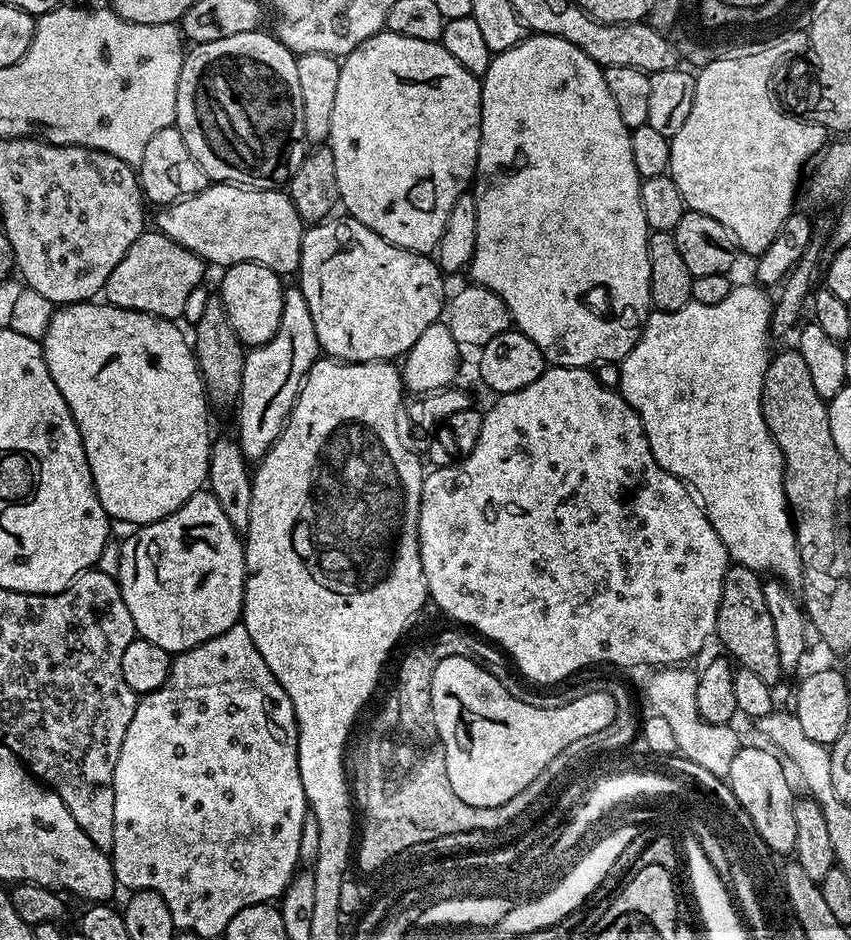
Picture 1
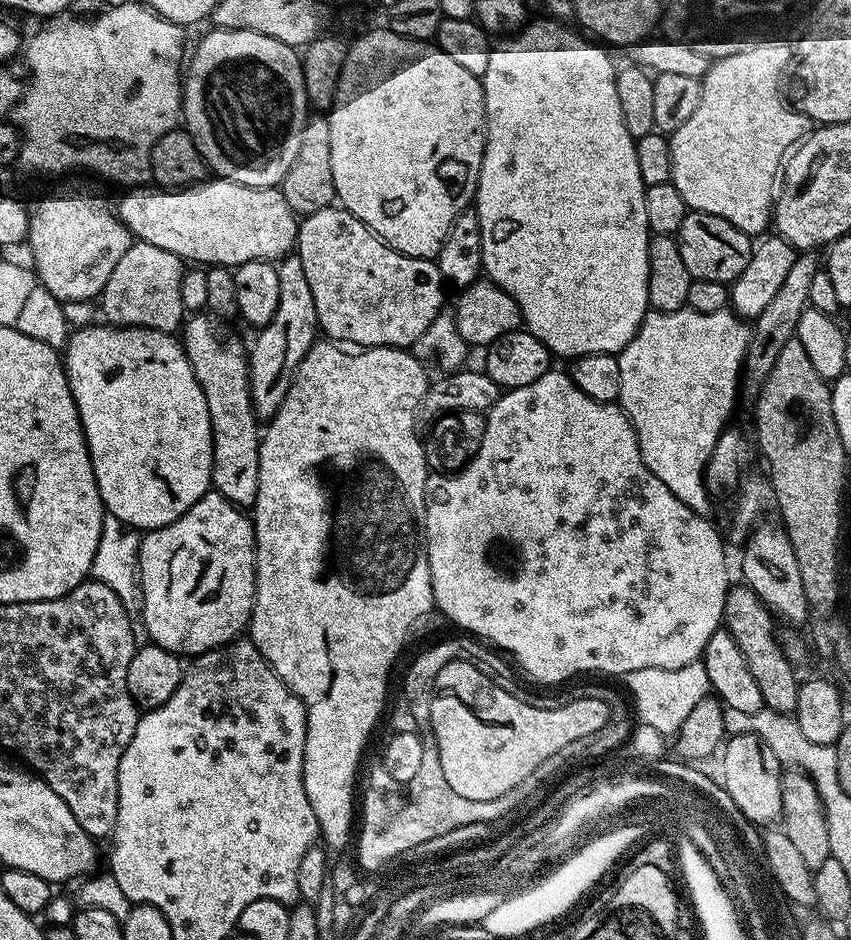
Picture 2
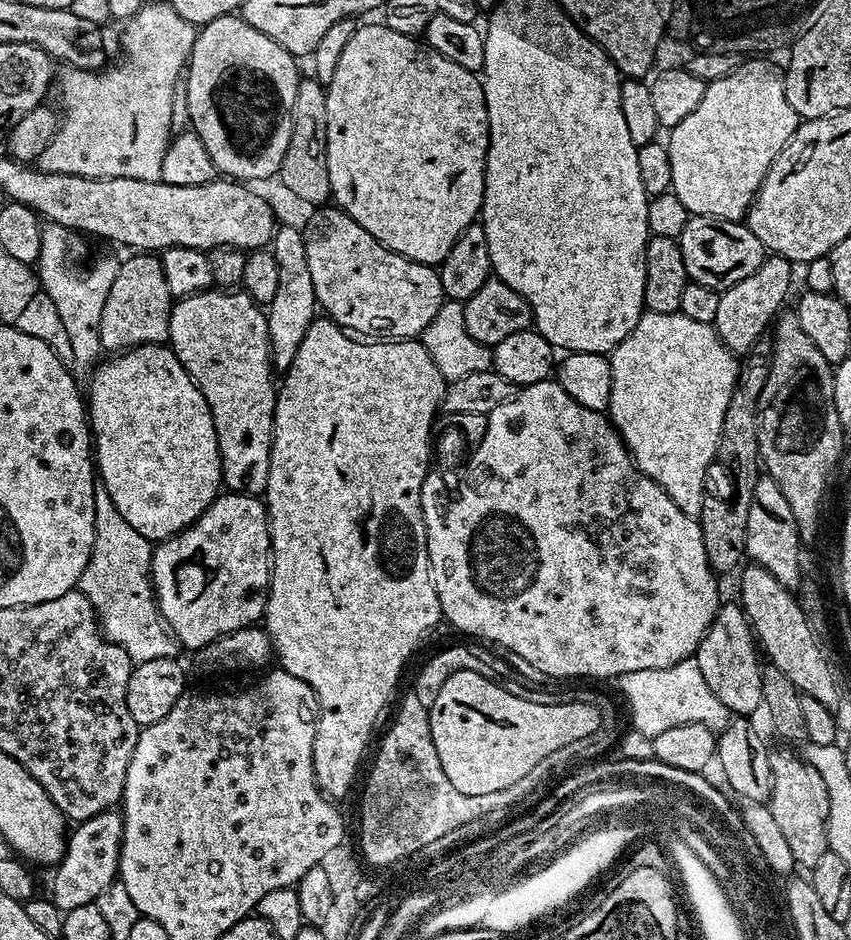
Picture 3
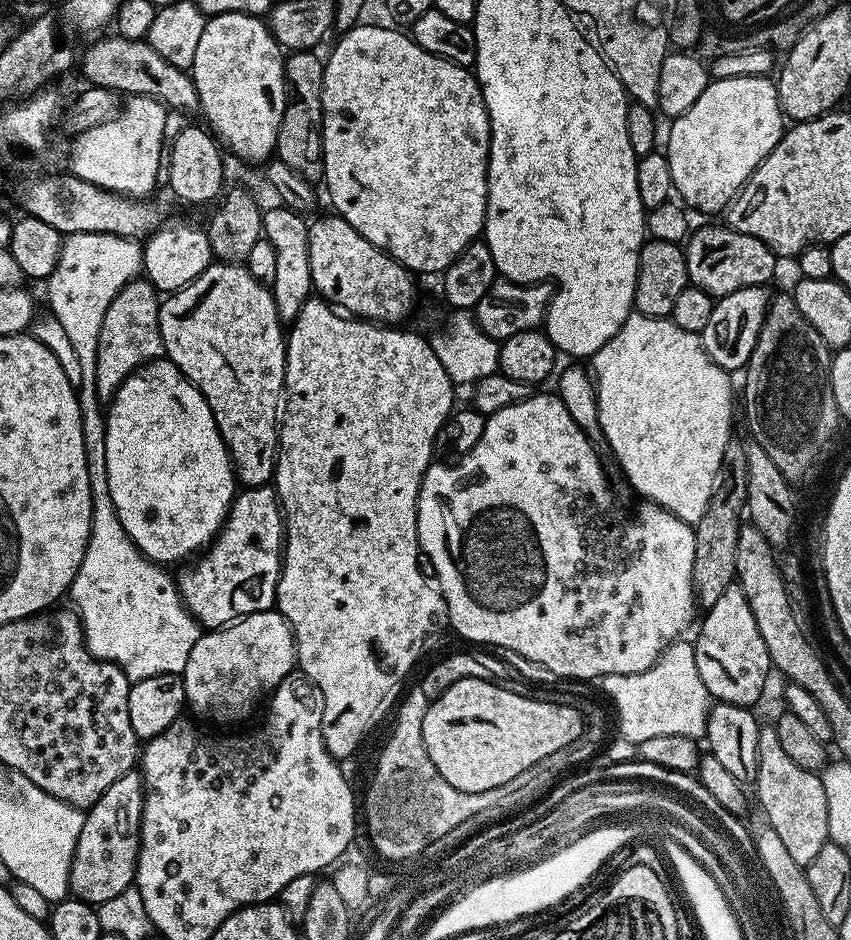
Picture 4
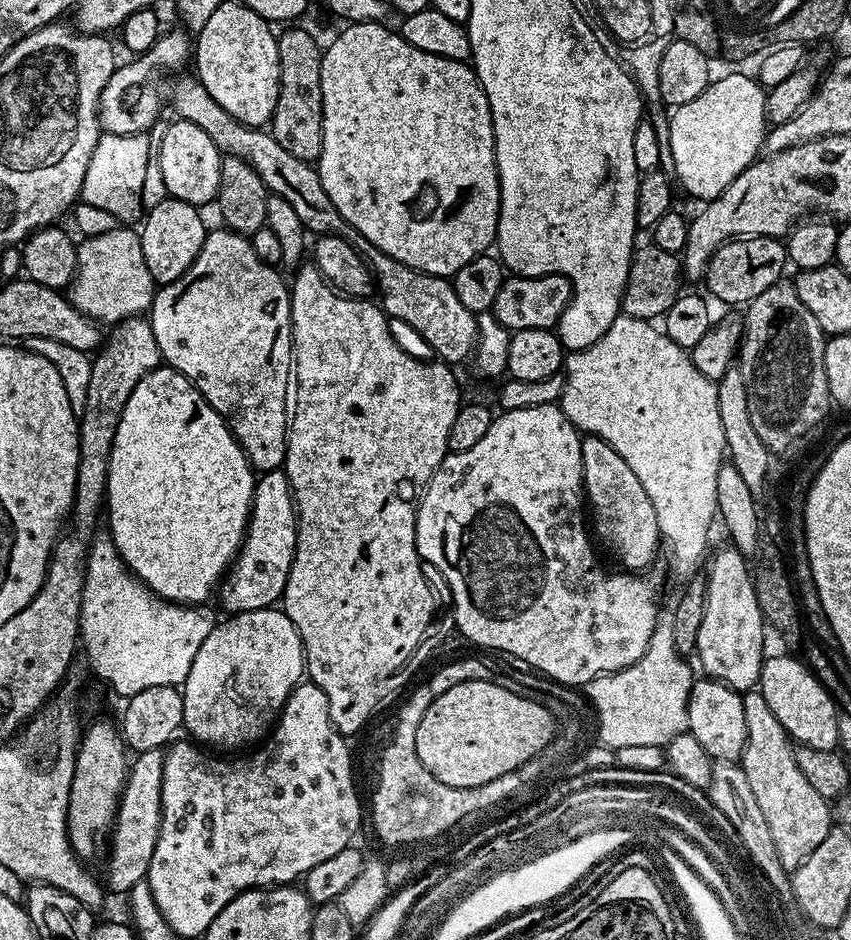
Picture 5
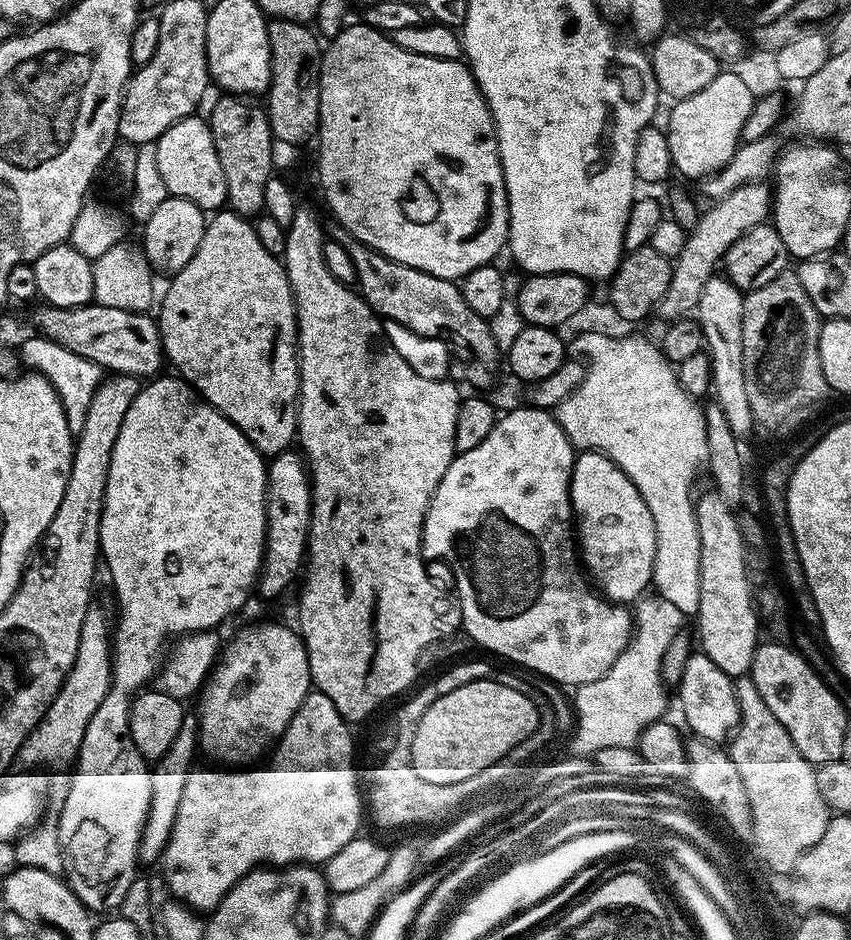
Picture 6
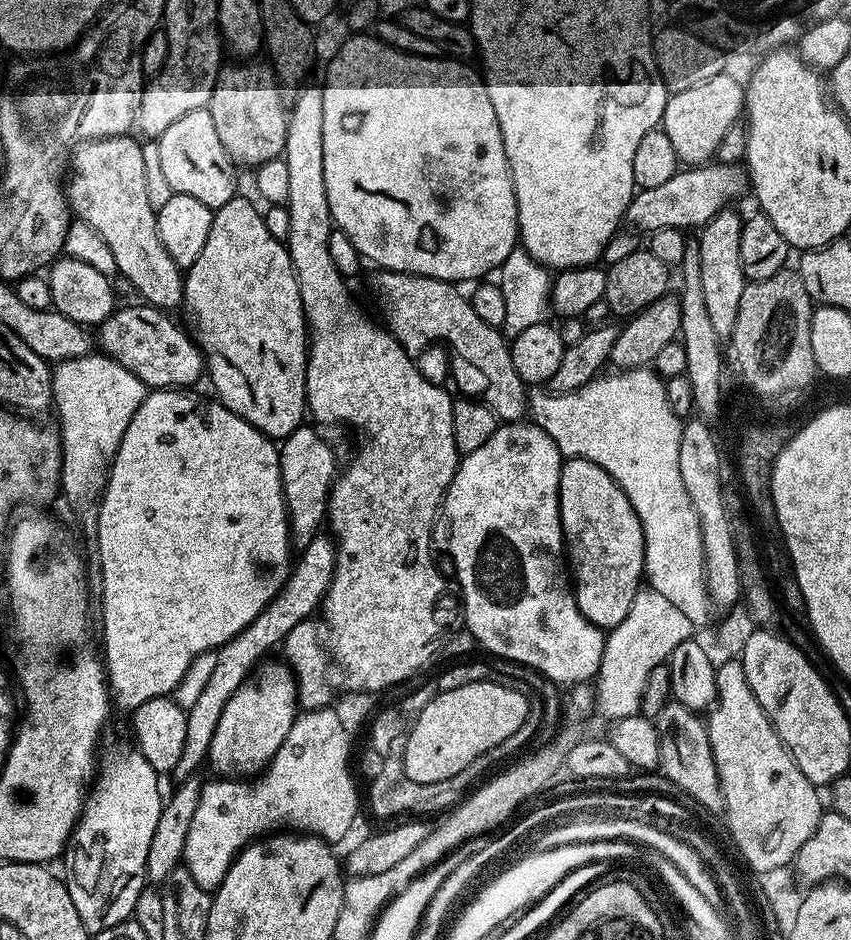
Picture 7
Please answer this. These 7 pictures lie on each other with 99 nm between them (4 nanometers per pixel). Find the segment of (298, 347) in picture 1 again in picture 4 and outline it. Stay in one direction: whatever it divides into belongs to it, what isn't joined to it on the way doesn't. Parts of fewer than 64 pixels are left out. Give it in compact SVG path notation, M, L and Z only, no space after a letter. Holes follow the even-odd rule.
M293 208L263 209L263 239L274 246L274 282L270 285L274 306L278 306L281 321L291 322L296 319L302 306L313 295L312 275L310 274L310 238L308 237L309 221Z

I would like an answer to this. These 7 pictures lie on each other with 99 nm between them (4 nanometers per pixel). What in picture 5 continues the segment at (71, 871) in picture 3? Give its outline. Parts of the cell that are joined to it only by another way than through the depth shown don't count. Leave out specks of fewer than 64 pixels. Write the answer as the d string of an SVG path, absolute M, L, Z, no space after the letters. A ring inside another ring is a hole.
M164 748L139 753L131 761L128 779L120 793L116 819L110 833L107 887L120 894L128 893L136 884L145 883L150 870L150 858L154 858L154 846L158 846L158 830L162 822L162 768Z

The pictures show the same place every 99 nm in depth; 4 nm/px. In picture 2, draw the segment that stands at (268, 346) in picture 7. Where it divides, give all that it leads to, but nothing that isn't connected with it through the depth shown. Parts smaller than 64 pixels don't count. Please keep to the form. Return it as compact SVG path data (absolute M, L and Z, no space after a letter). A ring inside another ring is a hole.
M208 314L193 315L183 325L182 343L194 370L194 378L198 386L202 386L202 394L210 410L212 488L237 508L248 510L255 505L258 498L258 454L262 428L252 405L248 385L246 344L224 324L227 323Z

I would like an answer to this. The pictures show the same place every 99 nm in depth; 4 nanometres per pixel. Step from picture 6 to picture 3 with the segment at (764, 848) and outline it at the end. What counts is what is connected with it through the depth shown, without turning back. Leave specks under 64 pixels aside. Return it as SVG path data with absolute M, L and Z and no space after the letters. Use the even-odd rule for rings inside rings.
M769 751L768 761L772 771L772 793L766 801L770 814L774 814L774 819L782 834L786 838L786 843L790 845L797 865L804 870L811 870L818 866L822 859L822 854L829 852L828 847L828 815L830 814L830 794L826 794L826 782L822 782L822 774L810 766L803 755L792 752Z

